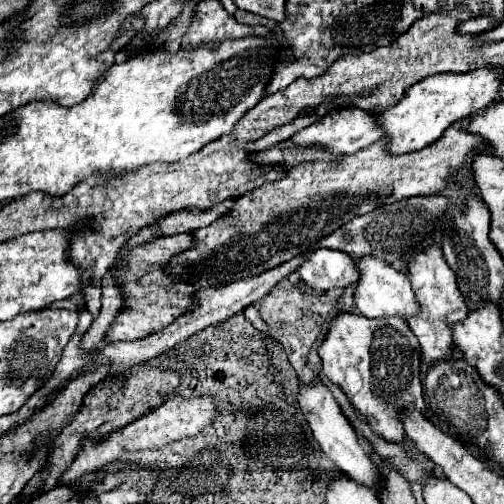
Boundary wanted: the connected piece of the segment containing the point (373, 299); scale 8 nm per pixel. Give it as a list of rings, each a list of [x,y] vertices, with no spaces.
[[[363,257],[357,261],[357,269],[361,273],[361,279],[355,289],[355,305],[359,307],[361,315],[369,319],[379,319],[379,317],[403,317],[405,321],[411,319],[411,315],[417,315],[417,299],[411,289],[409,277],[403,271],[393,269],[381,259],[375,257]]]

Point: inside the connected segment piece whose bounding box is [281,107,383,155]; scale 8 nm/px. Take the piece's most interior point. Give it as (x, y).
(345, 131)

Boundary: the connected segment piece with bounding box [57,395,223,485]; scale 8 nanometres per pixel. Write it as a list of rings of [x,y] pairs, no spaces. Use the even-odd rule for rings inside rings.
[[[173,397],[169,401],[165,401],[161,407],[145,413],[143,417],[131,421],[129,425],[125,425],[123,429],[117,429],[115,433],[107,435],[105,439],[101,439],[101,443],[85,443],[85,447],[81,447],[81,451],[77,453],[77,457],[73,459],[73,463],[63,471],[63,475],[59,477],[57,485],[63,483],[73,483],[79,477],[99,471],[101,467],[113,463],[123,451],[145,451],[145,449],[161,449],[171,441],[179,441],[179,439],[187,439],[187,437],[195,437],[199,435],[209,423],[213,423],[213,419],[221,417],[221,409],[215,397],[197,397],[197,399],[181,399],[181,397]]]

